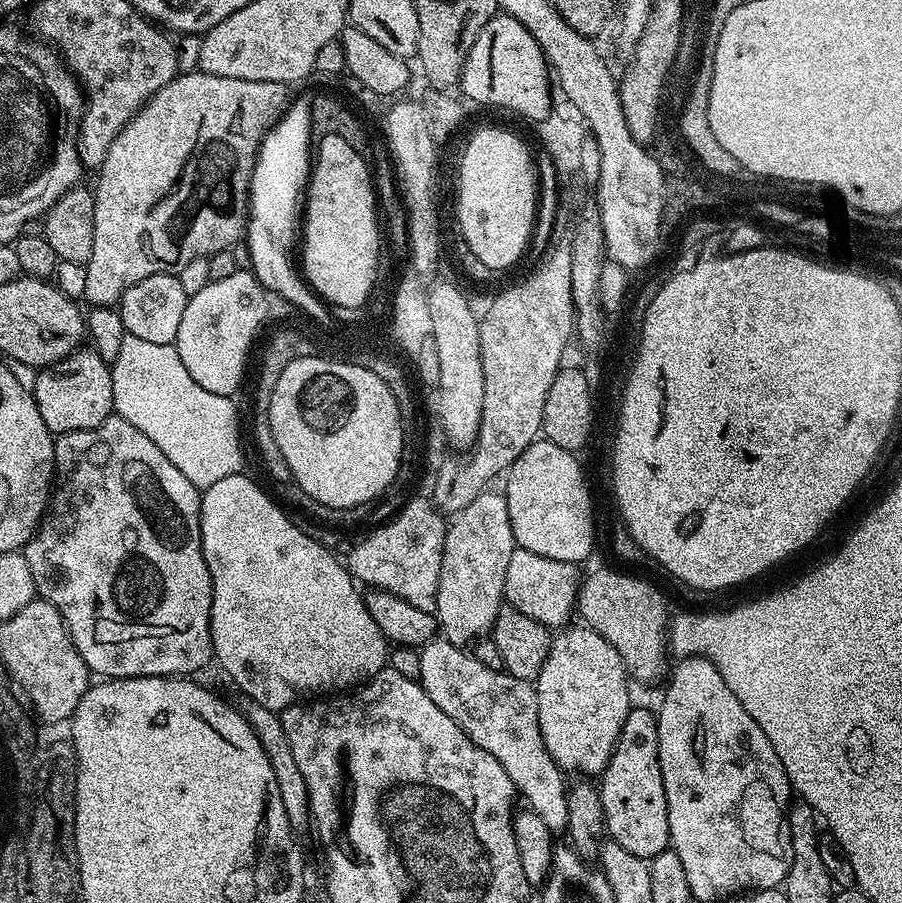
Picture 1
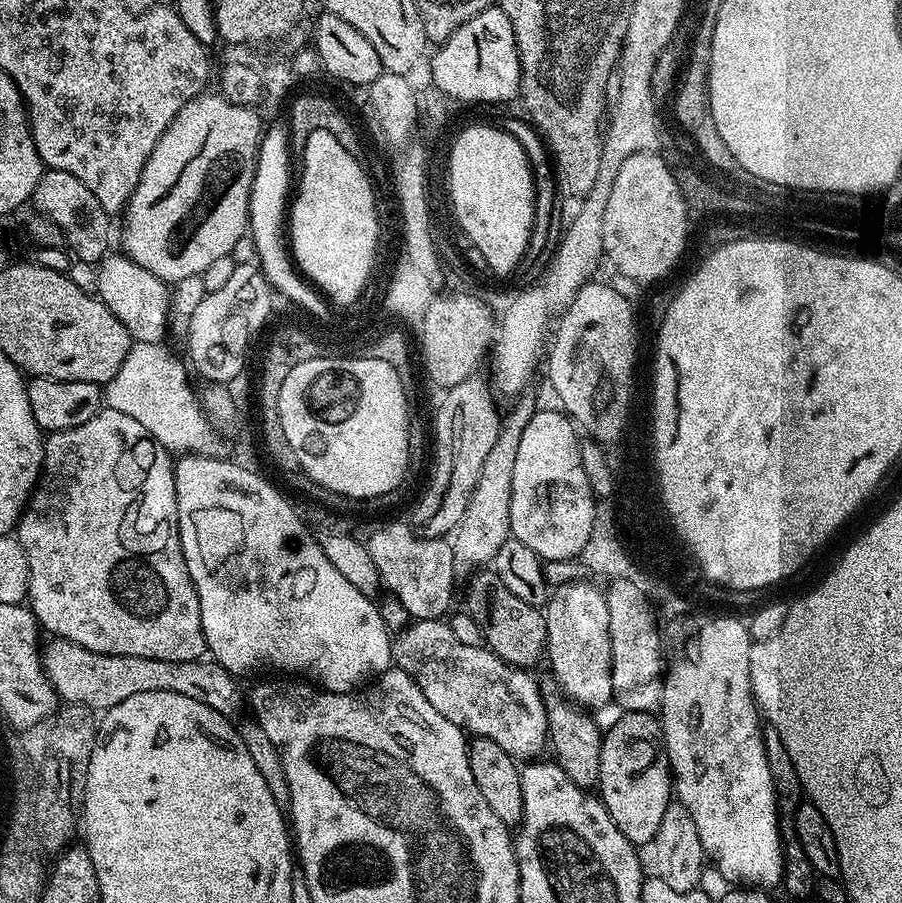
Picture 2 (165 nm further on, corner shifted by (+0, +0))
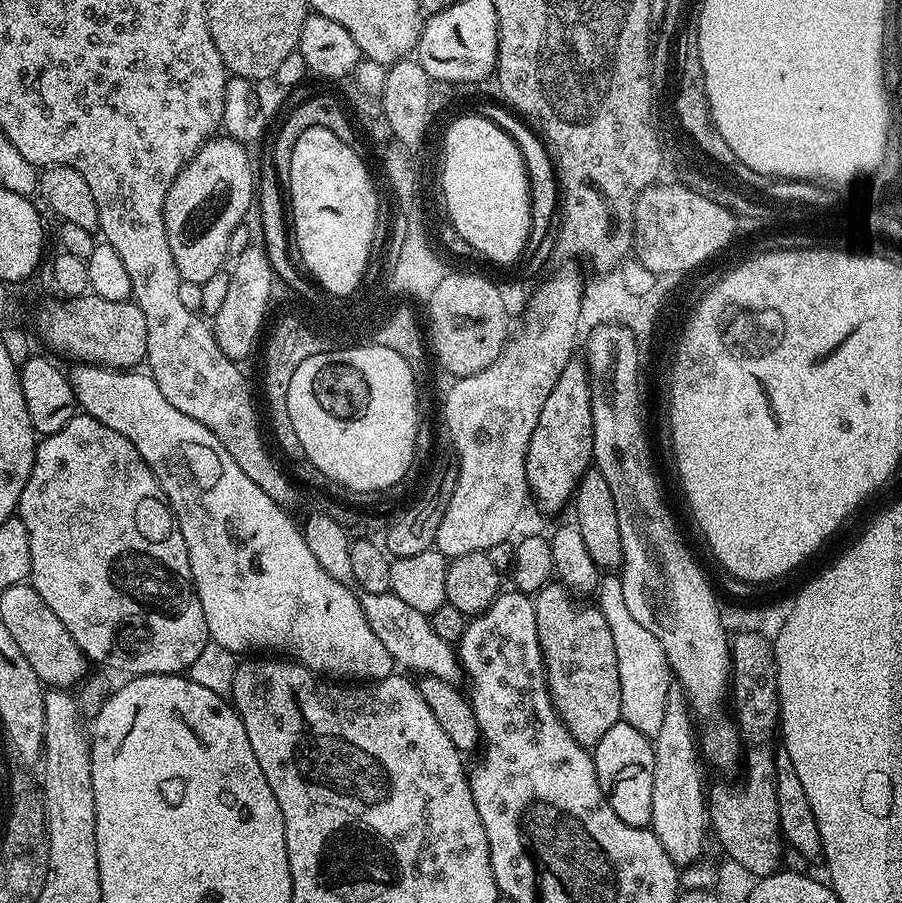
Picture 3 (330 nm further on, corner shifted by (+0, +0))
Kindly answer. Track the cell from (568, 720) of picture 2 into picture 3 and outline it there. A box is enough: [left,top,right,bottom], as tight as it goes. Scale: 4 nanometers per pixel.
[532,582,622,750]

